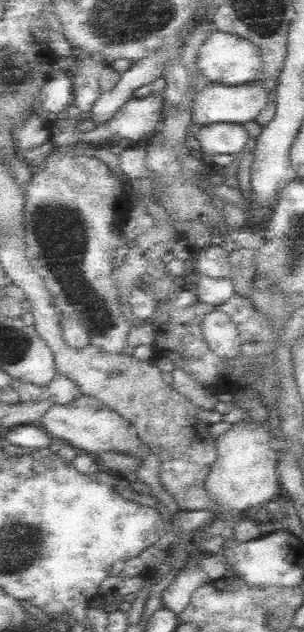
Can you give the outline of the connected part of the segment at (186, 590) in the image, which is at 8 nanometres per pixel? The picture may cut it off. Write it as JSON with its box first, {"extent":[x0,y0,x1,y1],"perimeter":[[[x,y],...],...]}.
{"extent":[162,566,208,616],"perimeter":[[[192,566],[188,570],[182,570],[178,578],[162,592],[162,610],[170,610],[176,616],[190,604],[192,594],[202,586],[208,584],[208,576],[200,570],[200,566]]]}

